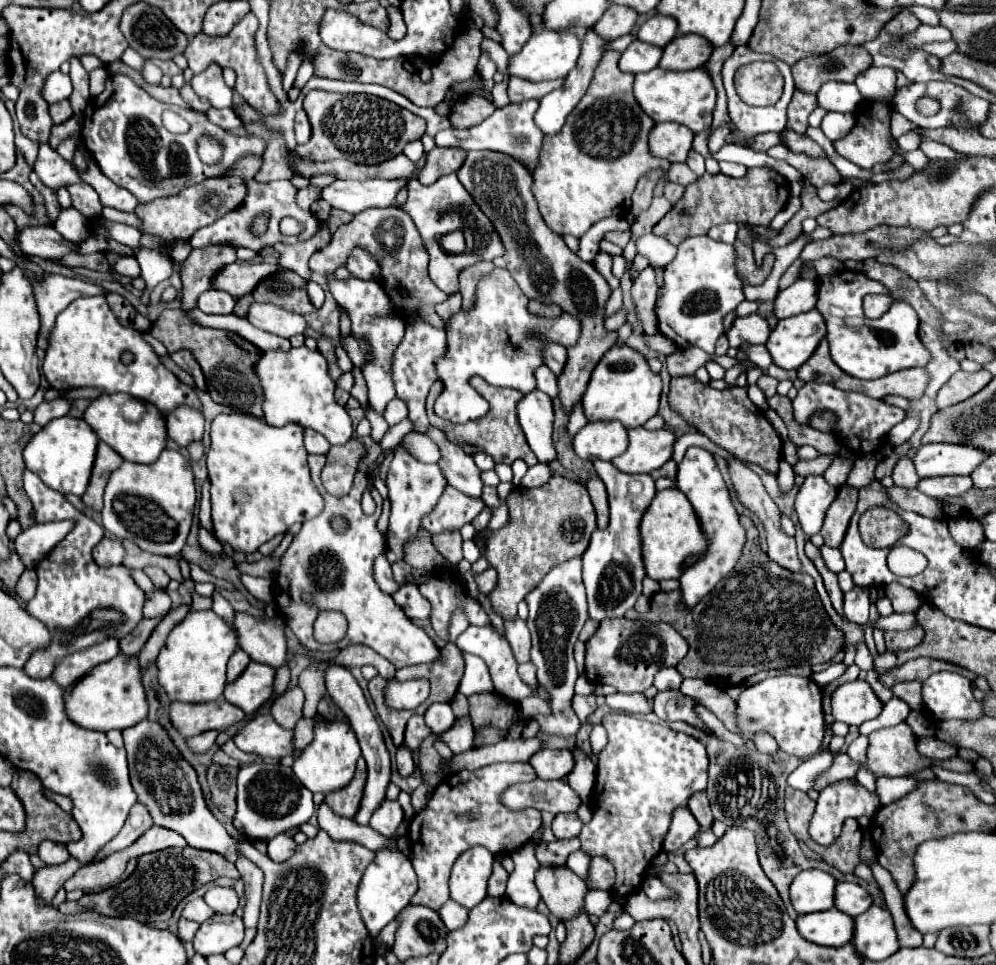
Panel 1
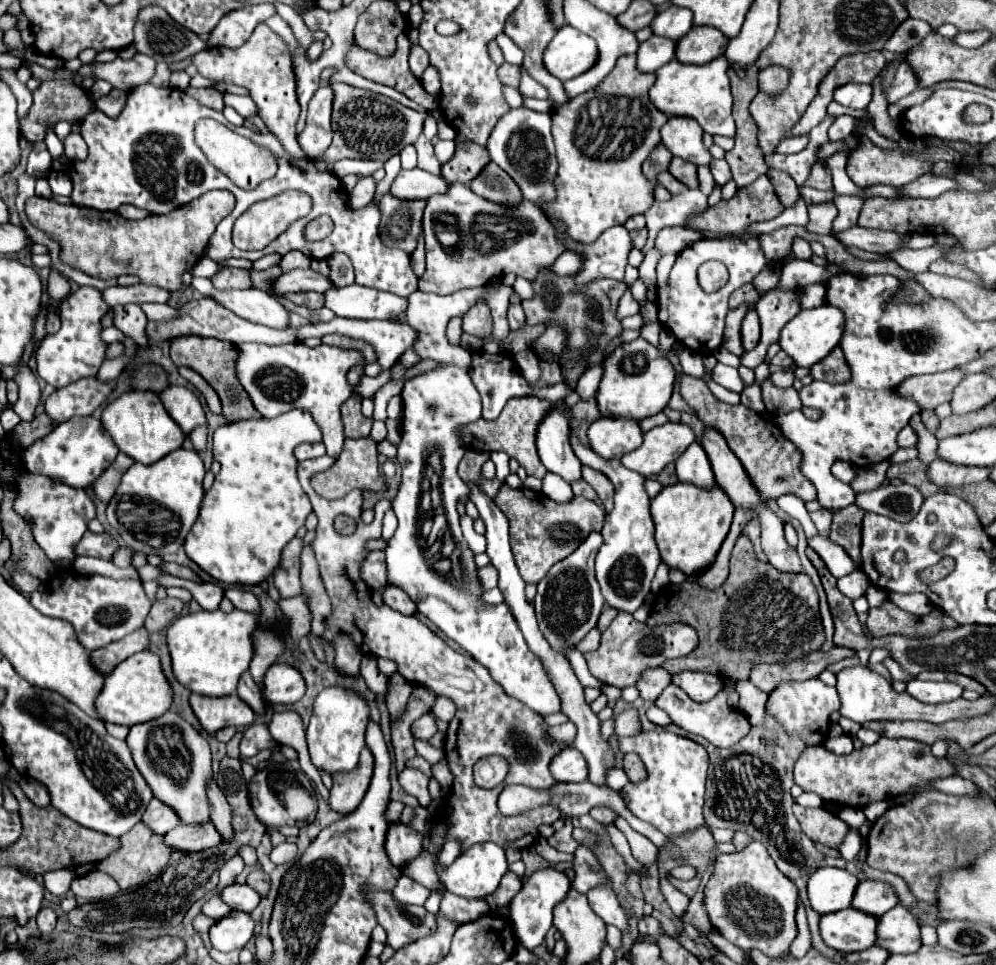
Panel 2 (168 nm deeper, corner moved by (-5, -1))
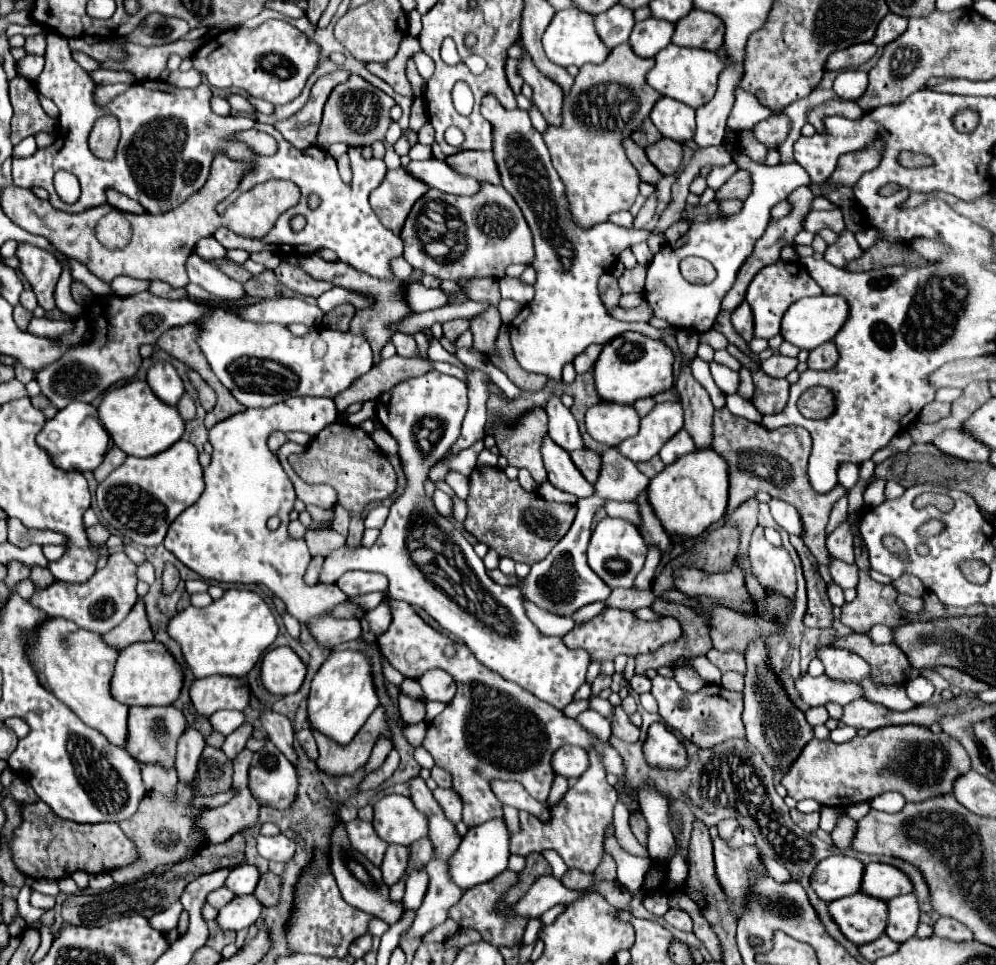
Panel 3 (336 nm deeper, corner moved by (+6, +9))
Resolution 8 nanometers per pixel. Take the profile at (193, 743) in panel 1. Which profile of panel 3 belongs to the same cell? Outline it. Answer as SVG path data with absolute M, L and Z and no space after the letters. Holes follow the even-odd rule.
M217 711L211 715L211 725L215 731L229 735L233 733L237 727L241 727L245 723L245 715L241 711Z

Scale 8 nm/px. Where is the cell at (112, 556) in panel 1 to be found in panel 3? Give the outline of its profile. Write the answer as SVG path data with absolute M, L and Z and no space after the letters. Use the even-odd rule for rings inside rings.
M7 519L7 541L13 543L15 547L27 547L31 543L39 545L63 545L65 537L55 531L37 531L37 529L27 529L21 525L21 521Z

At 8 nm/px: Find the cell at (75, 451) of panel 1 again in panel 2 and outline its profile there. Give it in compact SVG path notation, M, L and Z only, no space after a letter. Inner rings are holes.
M74 417L60 423L52 433L38 439L32 447L22 451L22 463L30 473L44 475L56 483L64 483L76 489L90 487L114 461L118 447L104 431L102 423L94 417Z

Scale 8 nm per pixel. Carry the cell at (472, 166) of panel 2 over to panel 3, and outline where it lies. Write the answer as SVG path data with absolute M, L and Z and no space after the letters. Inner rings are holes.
M461 151L447 159L447 165L455 169L457 173L467 173L469 177L475 177L477 181L485 181L491 185L501 185L499 169L495 163L493 153L487 151Z

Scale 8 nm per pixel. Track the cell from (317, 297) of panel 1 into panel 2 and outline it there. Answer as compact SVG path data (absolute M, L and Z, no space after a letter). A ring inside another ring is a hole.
M348 285L340 289L328 289L324 293L326 307L338 317L350 319L388 319L392 313L404 313L406 299L392 293L382 293L362 285Z

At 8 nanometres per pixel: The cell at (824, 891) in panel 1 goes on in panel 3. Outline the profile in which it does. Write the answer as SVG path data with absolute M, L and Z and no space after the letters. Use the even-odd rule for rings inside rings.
M833 855L823 859L815 867L811 887L823 901L831 903L835 899L859 893L863 871L865 865L859 859L847 855Z

